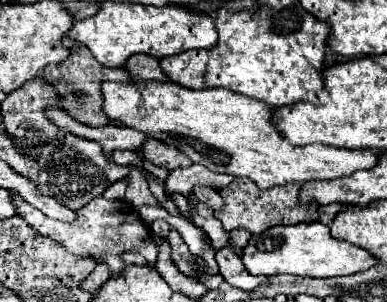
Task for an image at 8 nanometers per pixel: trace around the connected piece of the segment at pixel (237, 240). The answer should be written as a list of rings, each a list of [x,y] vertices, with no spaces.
[[[235,229],[230,232],[230,236],[232,239],[232,245],[237,248],[244,248],[249,239],[251,238],[251,233],[249,233],[245,229]]]

